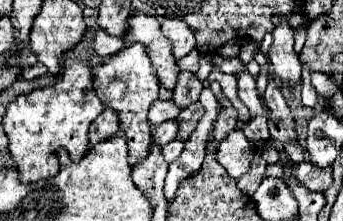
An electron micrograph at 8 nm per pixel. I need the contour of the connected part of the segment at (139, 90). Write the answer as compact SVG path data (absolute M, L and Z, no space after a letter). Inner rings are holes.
M135 43L131 47L121 49L121 53L105 59L105 63L101 67L97 67L93 87L95 87L95 93L101 99L101 103L107 103L107 107L117 113L121 131L127 139L129 165L135 167L137 163L141 163L145 159L145 155L149 155L151 125L147 121L147 111L159 95L159 81L155 77L149 55L145 55L145 47L141 43Z

